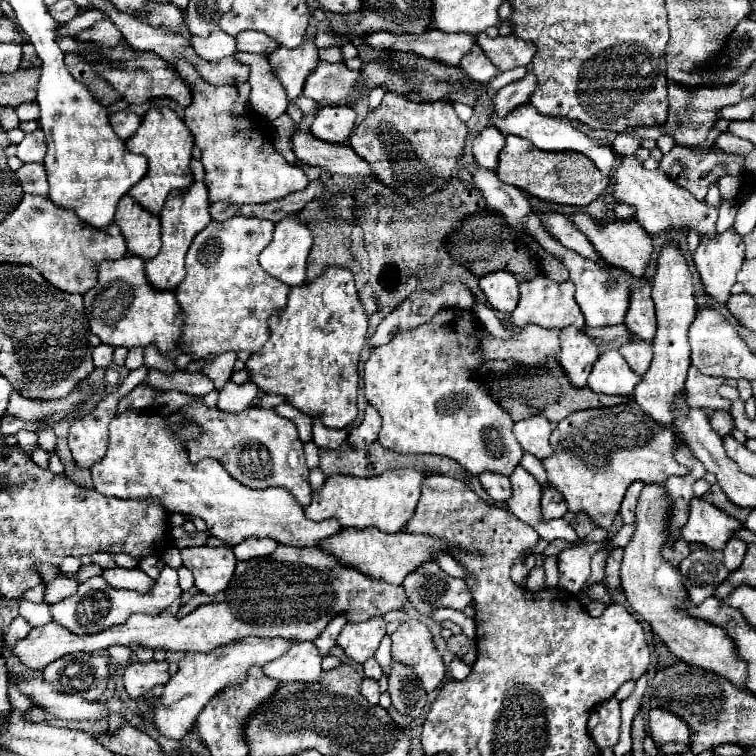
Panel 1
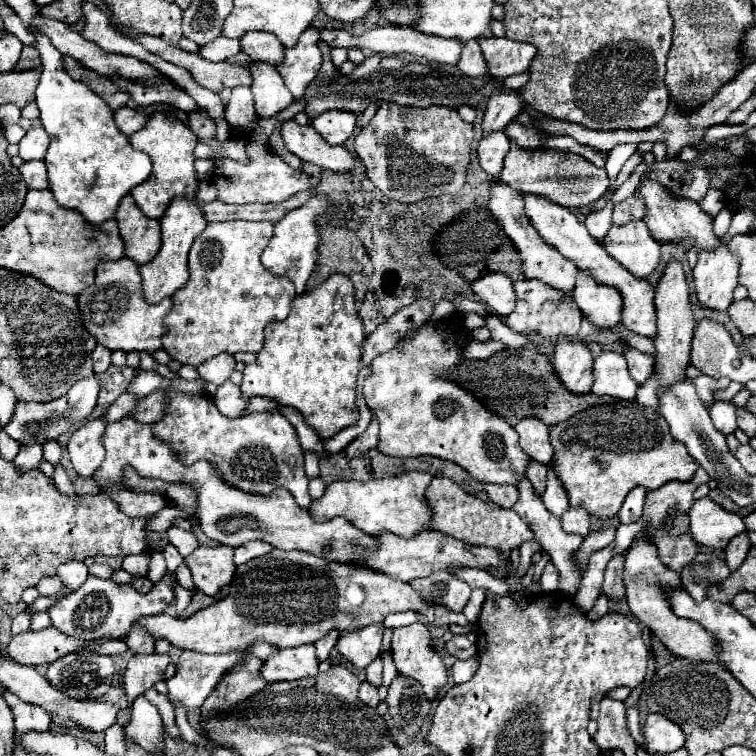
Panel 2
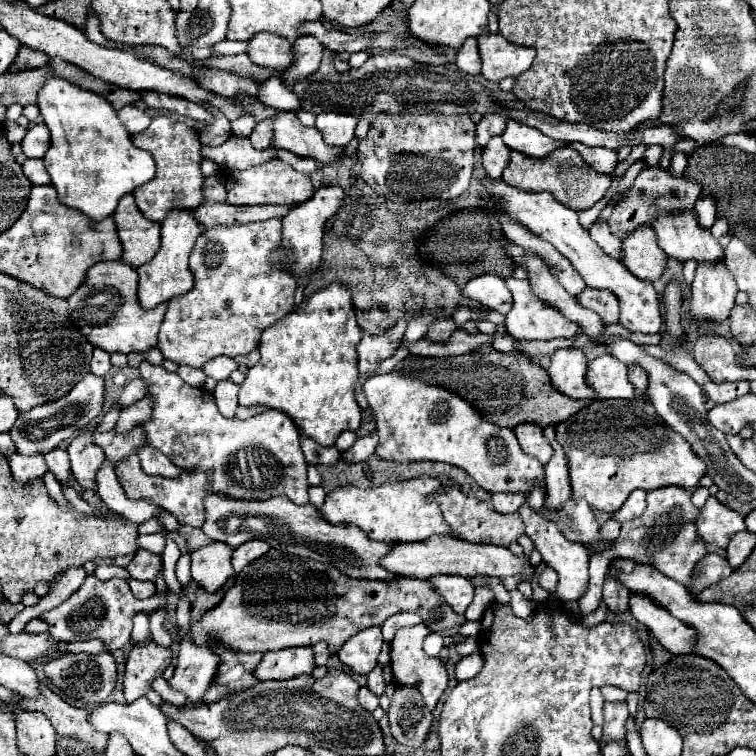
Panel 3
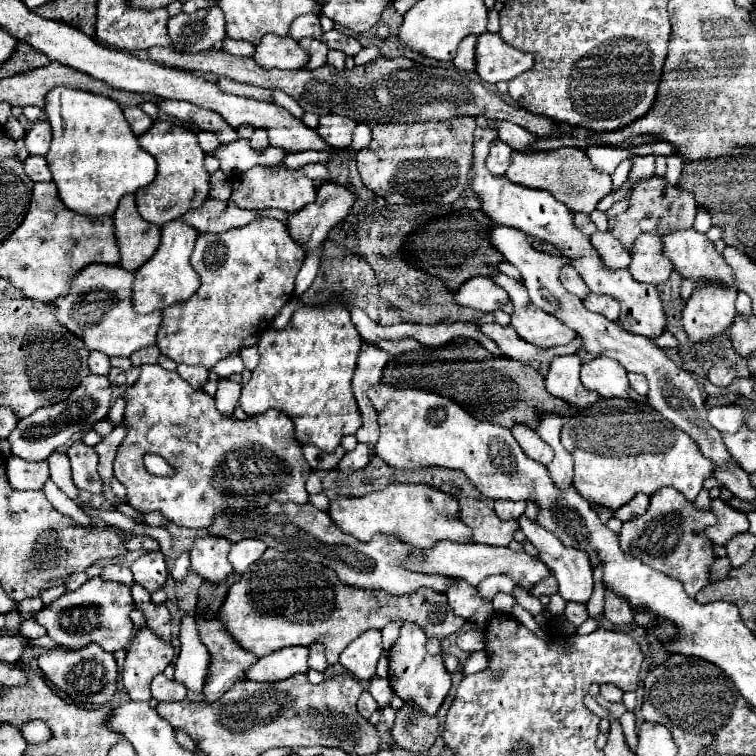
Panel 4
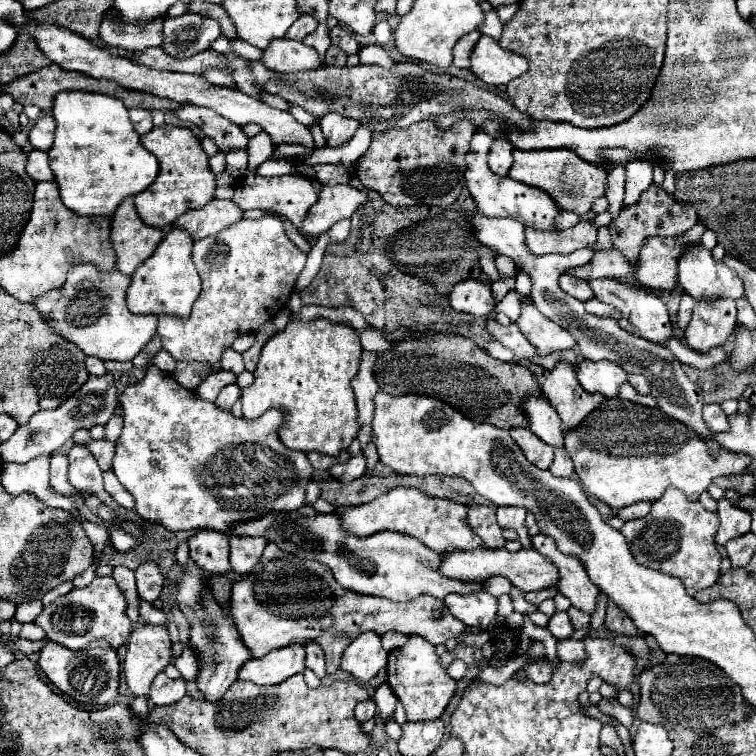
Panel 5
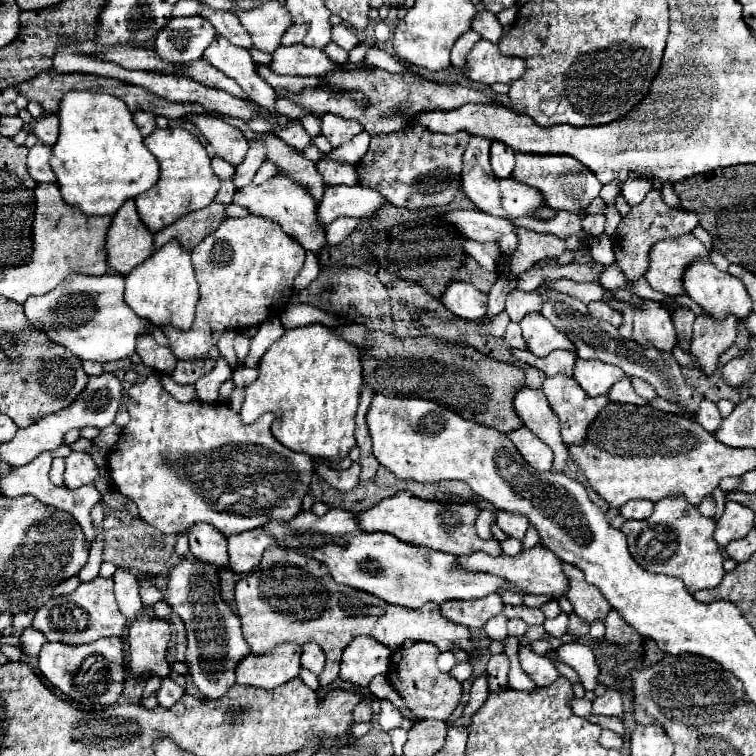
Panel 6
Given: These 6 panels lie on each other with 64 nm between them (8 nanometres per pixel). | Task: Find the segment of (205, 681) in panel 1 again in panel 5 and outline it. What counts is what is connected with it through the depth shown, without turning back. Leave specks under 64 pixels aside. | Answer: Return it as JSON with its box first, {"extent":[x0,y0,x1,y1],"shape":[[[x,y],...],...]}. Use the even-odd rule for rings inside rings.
{"extent":[174,646,198,680],"shape":[[[190,646],[174,662],[174,666],[180,670],[184,680],[196,680],[196,674],[198,674],[198,656],[196,656],[196,652]]]}

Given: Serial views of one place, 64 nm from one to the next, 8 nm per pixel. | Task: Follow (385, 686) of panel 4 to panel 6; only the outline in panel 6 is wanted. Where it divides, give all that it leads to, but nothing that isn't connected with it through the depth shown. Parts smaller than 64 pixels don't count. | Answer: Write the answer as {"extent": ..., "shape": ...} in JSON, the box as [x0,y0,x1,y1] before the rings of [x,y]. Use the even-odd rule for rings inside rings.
{"extent":[378,700,402,732],"shape":[[[380,700],[378,722],[380,722],[380,726],[388,732],[388,730],[392,730],[392,728],[400,728],[400,726],[402,726],[402,714],[394,708],[392,702],[388,702],[388,700]]]}

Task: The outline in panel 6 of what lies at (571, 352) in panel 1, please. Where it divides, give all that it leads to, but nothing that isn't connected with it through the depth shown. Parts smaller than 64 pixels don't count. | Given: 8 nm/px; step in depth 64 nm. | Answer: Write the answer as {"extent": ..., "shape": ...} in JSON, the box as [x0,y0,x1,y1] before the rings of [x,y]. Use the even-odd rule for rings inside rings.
{"extent":[542,374,608,446],"shape":[[[562,374],[544,380],[542,392],[546,394],[550,408],[560,420],[560,434],[564,444],[582,446],[590,424],[594,422],[596,414],[600,414],[600,410],[606,408],[608,398],[606,396],[590,398],[588,394],[582,394],[578,382]]]}

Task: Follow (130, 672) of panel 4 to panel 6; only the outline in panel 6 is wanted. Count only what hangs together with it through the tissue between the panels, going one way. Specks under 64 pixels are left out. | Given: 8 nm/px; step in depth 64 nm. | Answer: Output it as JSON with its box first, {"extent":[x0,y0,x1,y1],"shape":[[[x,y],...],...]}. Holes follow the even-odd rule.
{"extent":[128,614,170,678],"shape":[[[150,614],[136,616],[128,626],[130,672],[170,678],[166,648],[170,642],[170,624]]]}

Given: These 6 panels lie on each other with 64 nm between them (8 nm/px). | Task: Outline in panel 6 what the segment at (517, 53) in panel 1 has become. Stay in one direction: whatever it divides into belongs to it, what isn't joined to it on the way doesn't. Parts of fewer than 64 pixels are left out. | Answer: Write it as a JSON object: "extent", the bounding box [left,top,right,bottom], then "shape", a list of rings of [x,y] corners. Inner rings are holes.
{"extent":[462,40,524,86],"shape":[[[480,40],[468,52],[462,72],[464,78],[490,86],[496,82],[518,80],[524,74],[524,62],[522,58],[502,56],[496,44],[488,40]]]}

